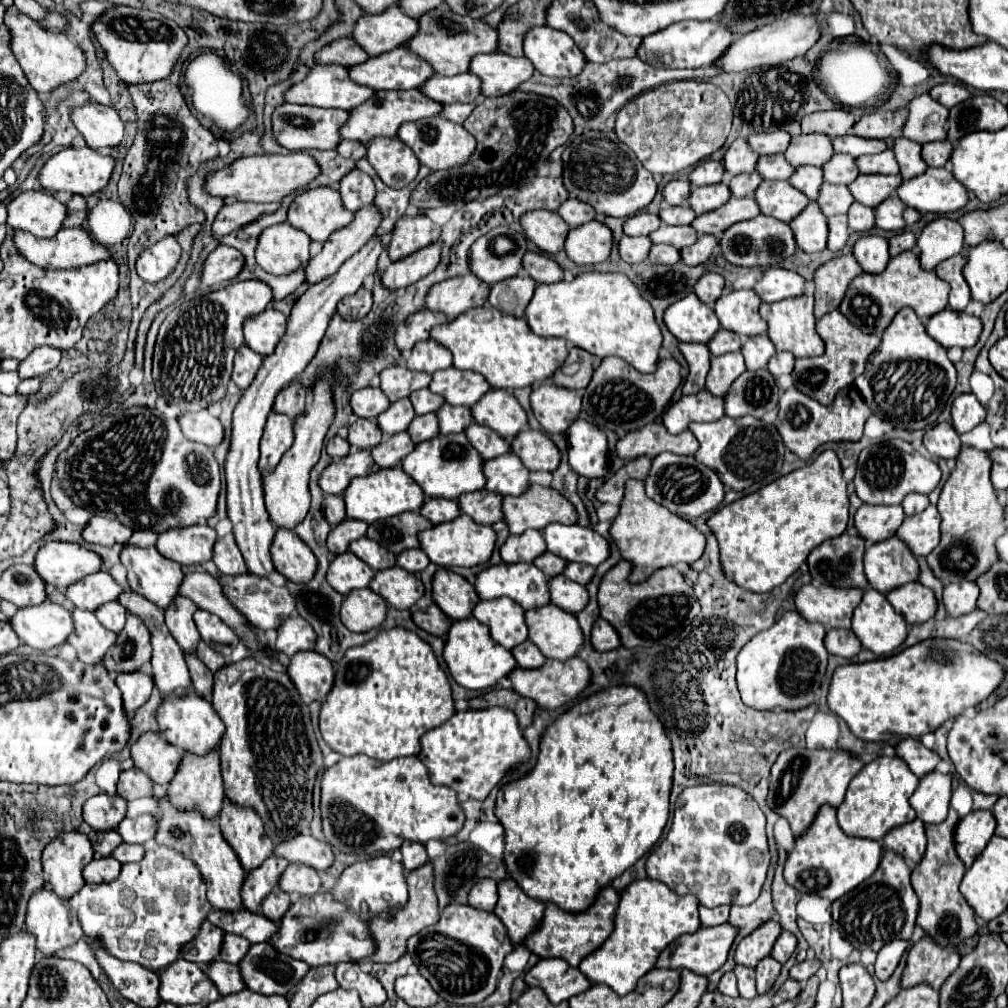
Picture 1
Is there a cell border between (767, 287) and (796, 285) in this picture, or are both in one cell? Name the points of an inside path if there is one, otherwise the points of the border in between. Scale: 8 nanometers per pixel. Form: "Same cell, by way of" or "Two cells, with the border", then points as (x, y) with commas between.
Same cell, by way of (781, 283)

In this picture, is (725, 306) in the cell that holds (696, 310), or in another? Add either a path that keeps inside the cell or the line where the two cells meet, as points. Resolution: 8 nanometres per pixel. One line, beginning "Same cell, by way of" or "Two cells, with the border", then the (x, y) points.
Two cells, with the border (712, 305), (715, 314), (718, 316), (720, 328)

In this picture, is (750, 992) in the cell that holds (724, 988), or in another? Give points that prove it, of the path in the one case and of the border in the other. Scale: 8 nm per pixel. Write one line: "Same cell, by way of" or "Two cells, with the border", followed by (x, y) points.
Two cells, with the border (733, 971), (737, 979), (739, 995)

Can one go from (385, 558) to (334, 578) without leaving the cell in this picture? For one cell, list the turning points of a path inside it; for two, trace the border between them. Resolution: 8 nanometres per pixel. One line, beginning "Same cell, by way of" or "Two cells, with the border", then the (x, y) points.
Two cells, with the border (348, 551), (353, 552), (353, 554), (355, 554), (357, 558), (363, 560), (364, 563), (367, 563), (374, 571), (376, 571)

